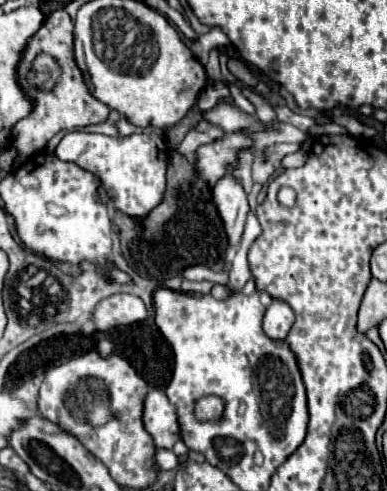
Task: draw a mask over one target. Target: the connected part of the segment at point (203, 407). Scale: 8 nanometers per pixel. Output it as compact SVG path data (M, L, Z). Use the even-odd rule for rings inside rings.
M205 396L195 406L195 414L199 420L217 418L221 412L223 412L223 402L217 396Z

